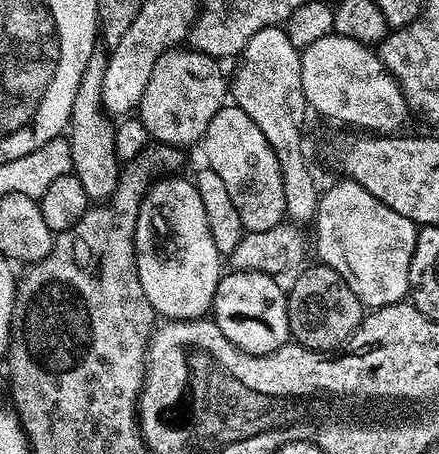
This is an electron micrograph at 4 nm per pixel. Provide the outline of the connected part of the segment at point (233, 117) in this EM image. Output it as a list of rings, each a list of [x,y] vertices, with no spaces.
[[[234,103],[224,104],[209,122],[201,148],[207,156],[206,168],[217,171],[217,175],[221,175],[225,182],[246,232],[269,231],[284,224],[287,217],[285,187],[278,157],[269,139],[245,111]]]

